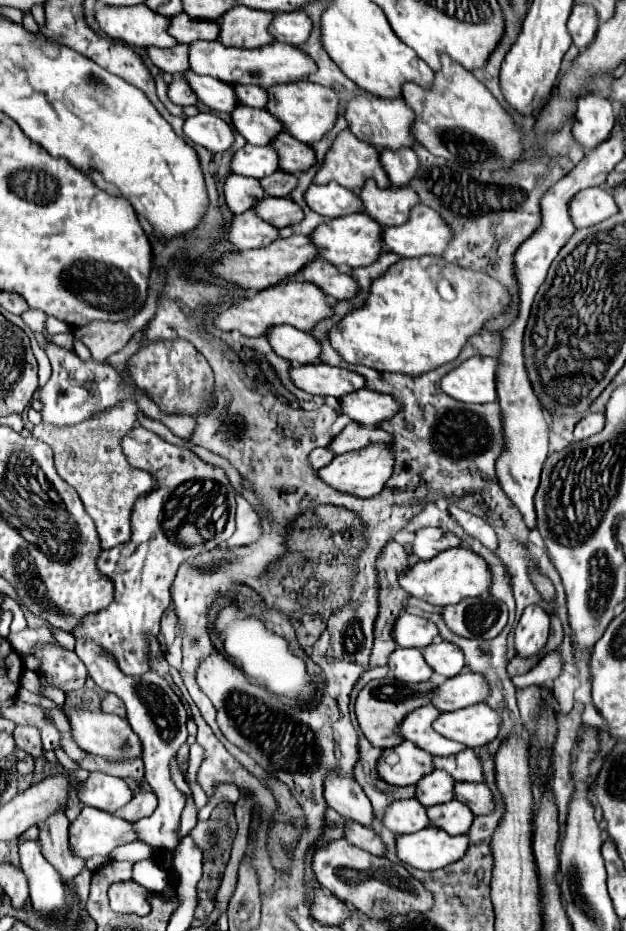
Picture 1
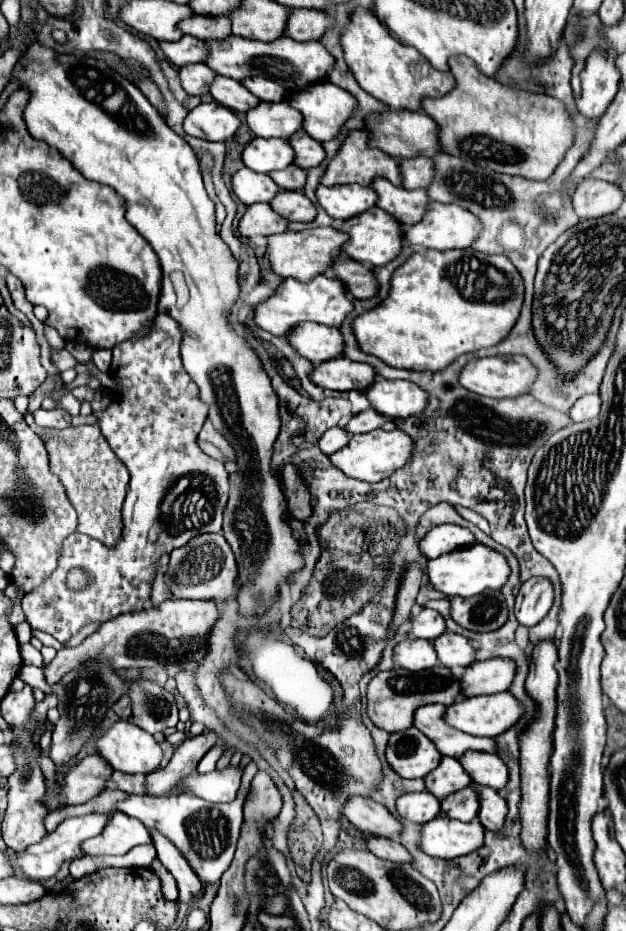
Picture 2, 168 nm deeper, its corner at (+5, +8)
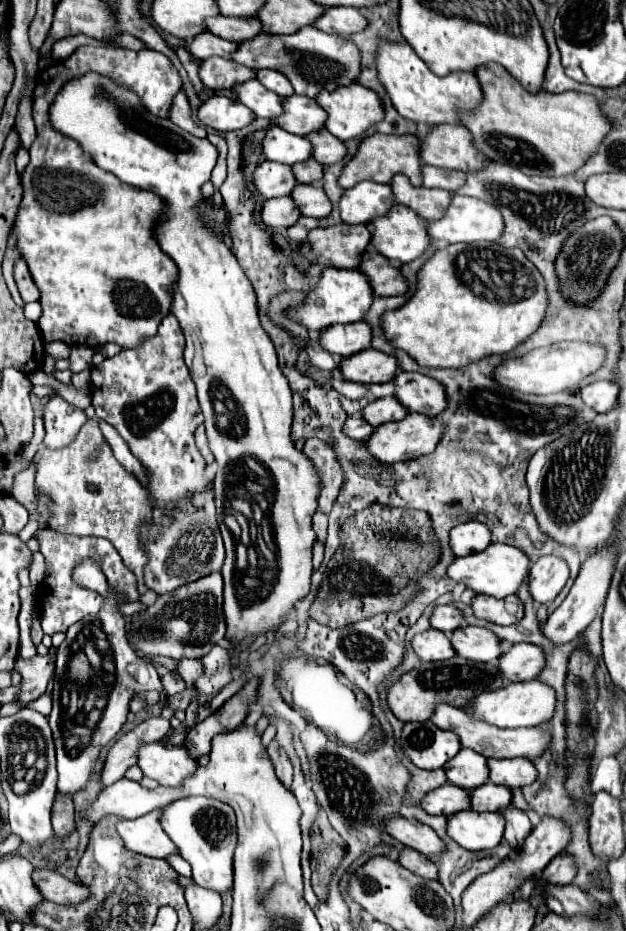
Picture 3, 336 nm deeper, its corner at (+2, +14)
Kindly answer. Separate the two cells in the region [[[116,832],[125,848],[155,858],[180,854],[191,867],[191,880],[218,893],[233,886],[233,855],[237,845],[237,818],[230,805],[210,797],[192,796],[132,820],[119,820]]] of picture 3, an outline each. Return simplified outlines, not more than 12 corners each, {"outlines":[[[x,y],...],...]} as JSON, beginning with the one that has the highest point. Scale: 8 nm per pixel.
{"outlines":[[[189,795],[159,822],[193,882],[232,888],[234,808]],[[161,810],[119,820],[127,850],[155,858],[179,854],[161,827]]]}

